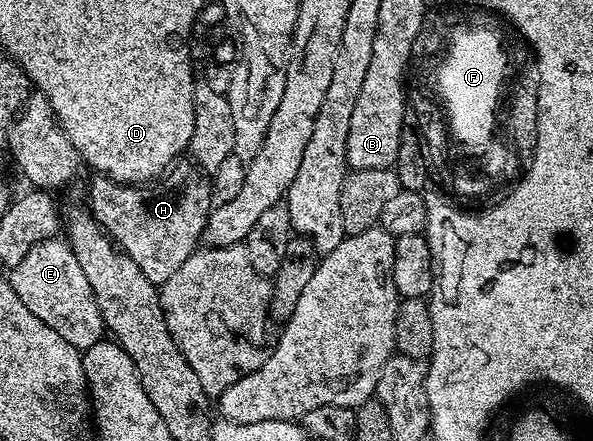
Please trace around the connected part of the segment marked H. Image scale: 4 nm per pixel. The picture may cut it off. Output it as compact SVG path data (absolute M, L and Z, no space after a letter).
M178 160L156 183L123 185L100 175L92 179L94 181L89 185L87 205L93 218L127 256L135 259L139 271L143 271L143 275L147 275L153 285L160 287L167 279L171 279L171 275L175 275L175 271L179 271L179 267L183 267L183 263L187 263L189 256L202 244L211 212L211 181L192 160Z

